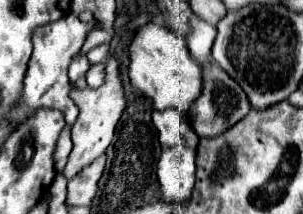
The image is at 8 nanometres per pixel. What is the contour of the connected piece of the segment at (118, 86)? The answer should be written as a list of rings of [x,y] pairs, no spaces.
[[[108,58],[106,62],[106,82],[92,90],[92,88],[86,88],[86,90],[76,90],[72,86],[72,94],[70,98],[74,100],[74,104],[80,108],[80,114],[72,126],[72,142],[74,142],[74,148],[68,156],[68,164],[64,168],[64,178],[66,180],[72,180],[80,170],[84,170],[90,160],[98,158],[100,154],[106,152],[106,148],[110,146],[112,138],[114,138],[114,128],[116,128],[116,122],[120,120],[124,108],[126,108],[126,100],[124,100],[124,90],[122,90],[122,82],[118,78],[118,62],[114,58]]]

